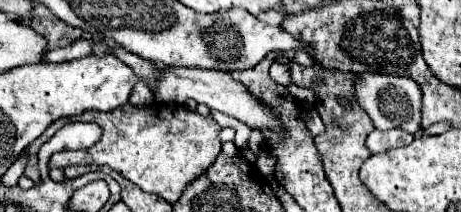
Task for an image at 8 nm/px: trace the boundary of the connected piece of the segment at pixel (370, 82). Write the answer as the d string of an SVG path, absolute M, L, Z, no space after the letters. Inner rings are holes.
M355 73L355 99L359 107L371 117L375 129L389 131L389 129L405 129L407 133L415 135L421 129L421 89L409 77L399 75L385 75L385 73Z

